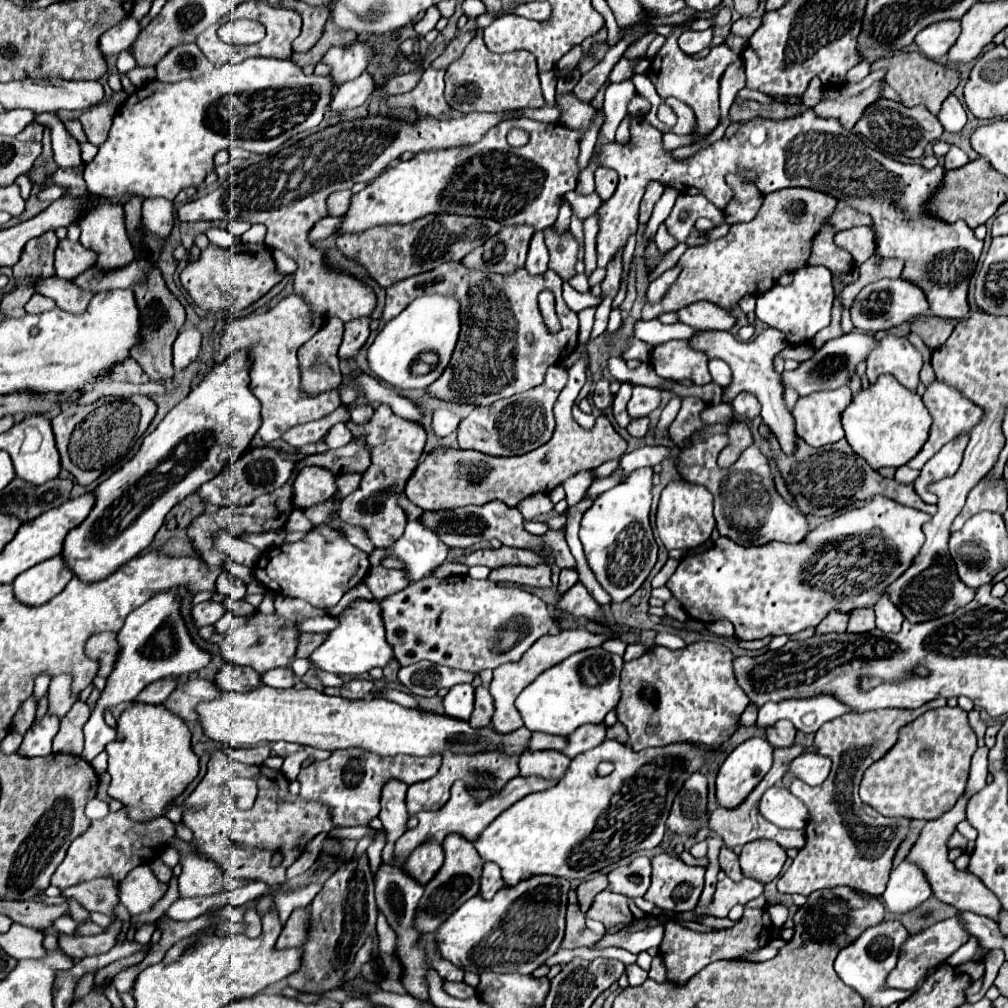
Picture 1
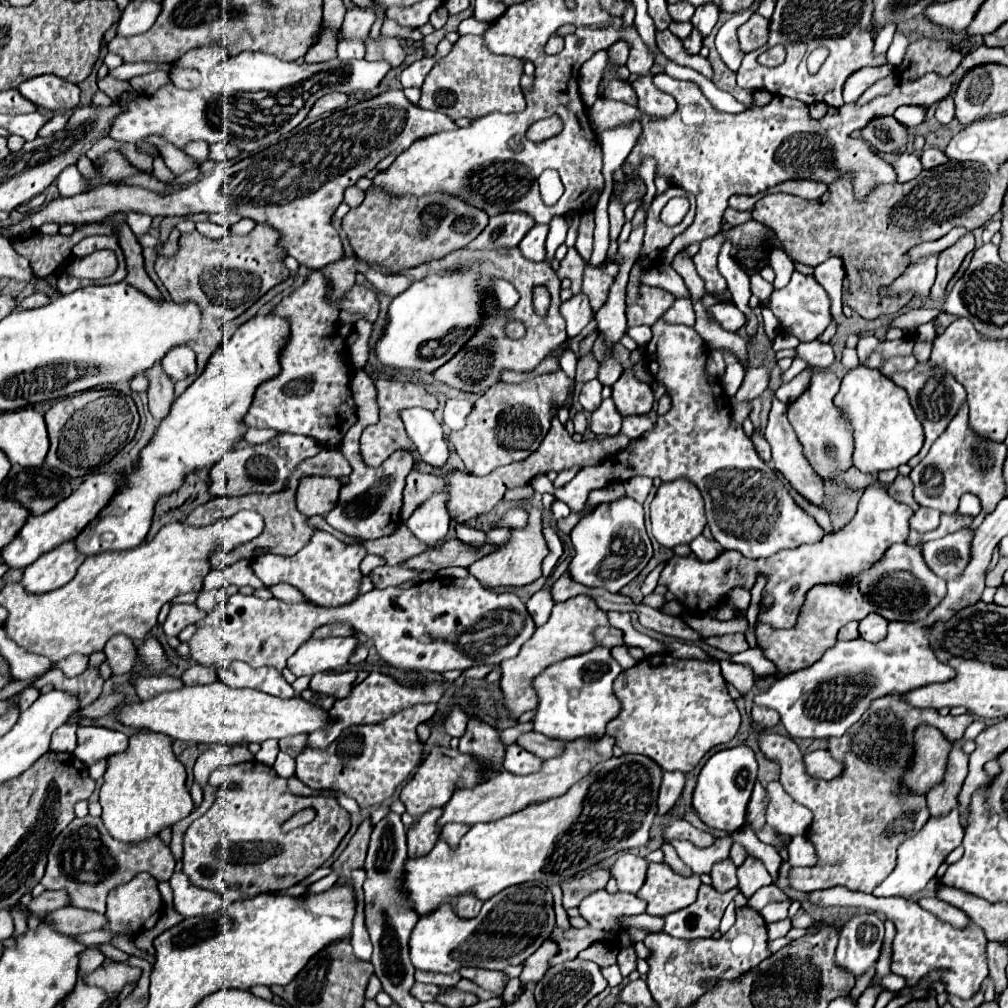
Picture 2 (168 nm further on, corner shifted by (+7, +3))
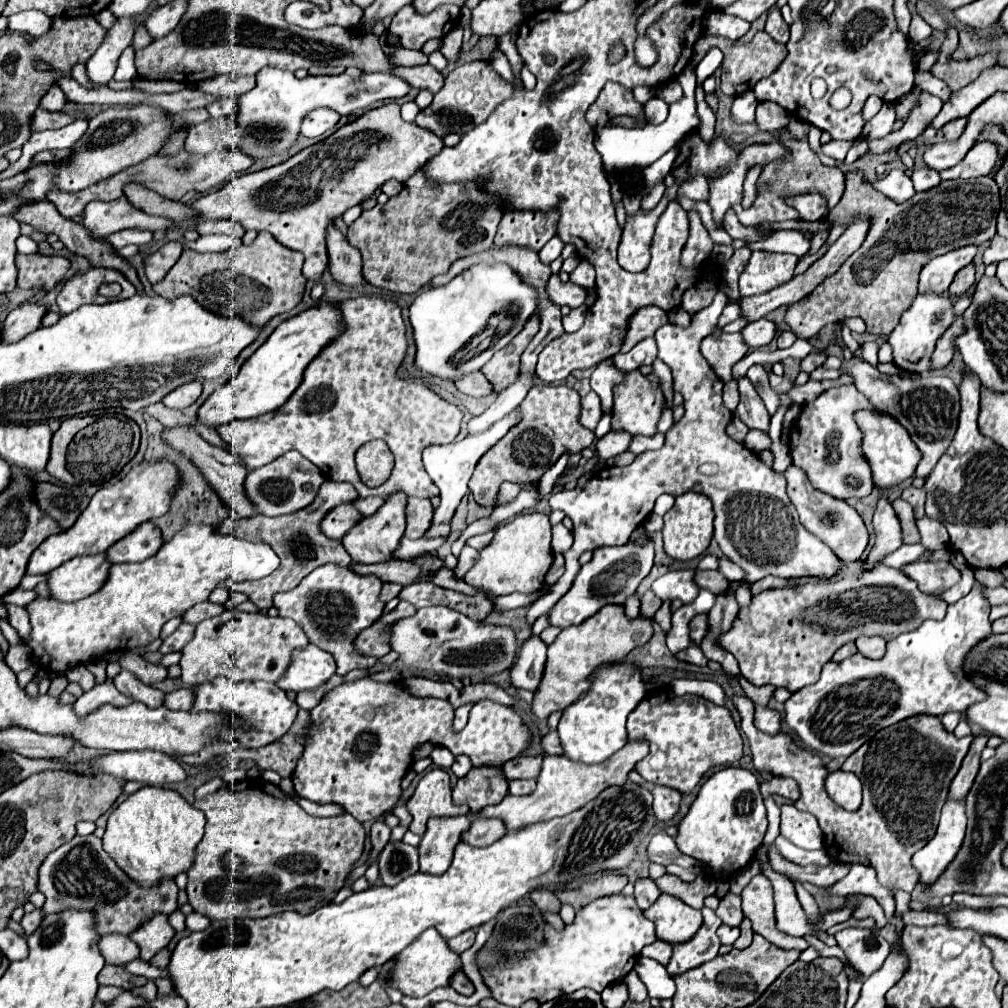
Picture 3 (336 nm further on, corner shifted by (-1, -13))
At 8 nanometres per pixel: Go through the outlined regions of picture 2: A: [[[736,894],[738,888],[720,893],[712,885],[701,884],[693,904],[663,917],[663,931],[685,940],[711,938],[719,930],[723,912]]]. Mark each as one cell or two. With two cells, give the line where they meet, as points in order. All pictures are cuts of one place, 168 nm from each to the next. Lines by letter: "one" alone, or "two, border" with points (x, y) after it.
A: one

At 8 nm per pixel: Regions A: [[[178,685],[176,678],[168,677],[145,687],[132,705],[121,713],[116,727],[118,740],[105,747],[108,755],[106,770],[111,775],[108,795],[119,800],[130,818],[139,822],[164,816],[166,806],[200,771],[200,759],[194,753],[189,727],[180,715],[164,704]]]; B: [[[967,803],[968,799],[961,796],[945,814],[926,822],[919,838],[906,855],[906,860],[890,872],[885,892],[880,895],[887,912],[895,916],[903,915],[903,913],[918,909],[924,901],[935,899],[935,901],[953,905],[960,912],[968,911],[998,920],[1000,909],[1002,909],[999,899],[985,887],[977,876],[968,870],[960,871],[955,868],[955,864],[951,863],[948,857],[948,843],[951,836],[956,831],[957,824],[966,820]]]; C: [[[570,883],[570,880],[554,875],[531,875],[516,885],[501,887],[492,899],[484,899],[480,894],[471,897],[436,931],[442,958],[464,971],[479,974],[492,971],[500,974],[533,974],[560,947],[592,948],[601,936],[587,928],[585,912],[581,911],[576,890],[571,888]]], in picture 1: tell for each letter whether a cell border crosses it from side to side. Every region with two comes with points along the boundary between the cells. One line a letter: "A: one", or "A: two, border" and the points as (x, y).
A: two, border (136, 700), (149, 703), (163, 703)
B: two, border (906, 860), (912, 862), (923, 873), (933, 898)
C: two, border (571, 888), (567, 894), (565, 929), (561, 939), (561, 946)

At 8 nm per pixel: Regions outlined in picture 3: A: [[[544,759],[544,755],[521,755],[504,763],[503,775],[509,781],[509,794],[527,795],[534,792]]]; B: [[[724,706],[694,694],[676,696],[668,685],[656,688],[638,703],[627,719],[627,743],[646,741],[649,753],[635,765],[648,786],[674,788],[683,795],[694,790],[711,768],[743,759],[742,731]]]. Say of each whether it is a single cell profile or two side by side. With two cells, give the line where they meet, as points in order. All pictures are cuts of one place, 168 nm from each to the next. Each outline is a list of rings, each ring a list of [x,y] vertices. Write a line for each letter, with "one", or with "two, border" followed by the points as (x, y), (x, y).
A: two, border (536, 779), (517, 778), (509, 781)
B: one

